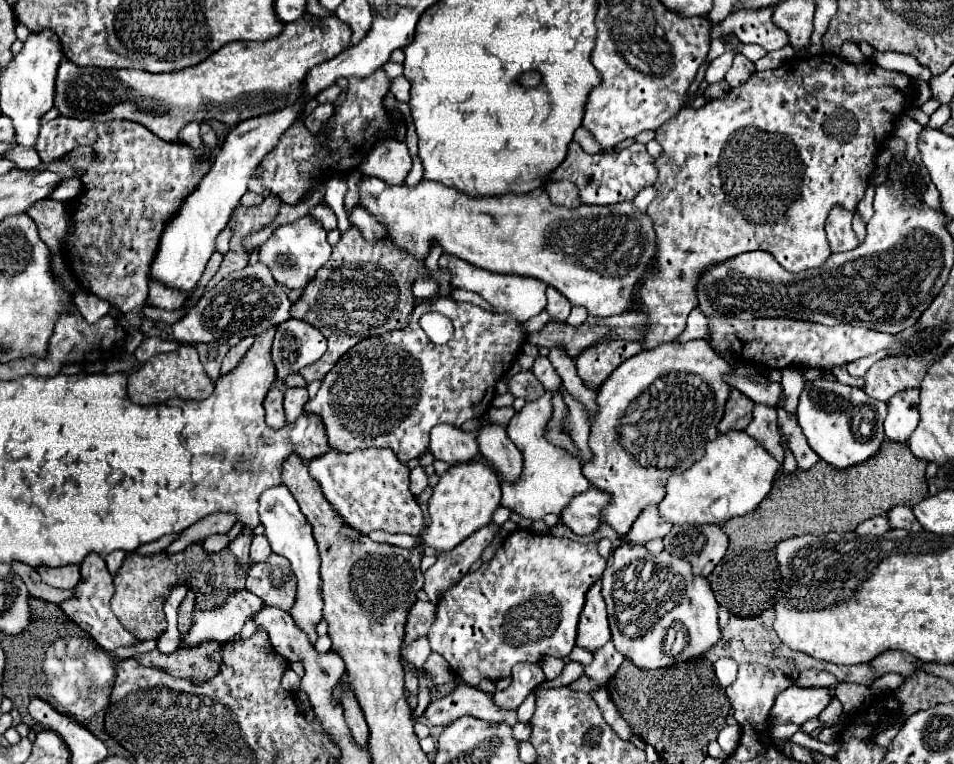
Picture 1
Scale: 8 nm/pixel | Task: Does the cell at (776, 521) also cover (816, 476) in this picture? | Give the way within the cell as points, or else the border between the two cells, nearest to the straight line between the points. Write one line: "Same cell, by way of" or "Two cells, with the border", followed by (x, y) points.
Same cell, by way of (804, 502)

